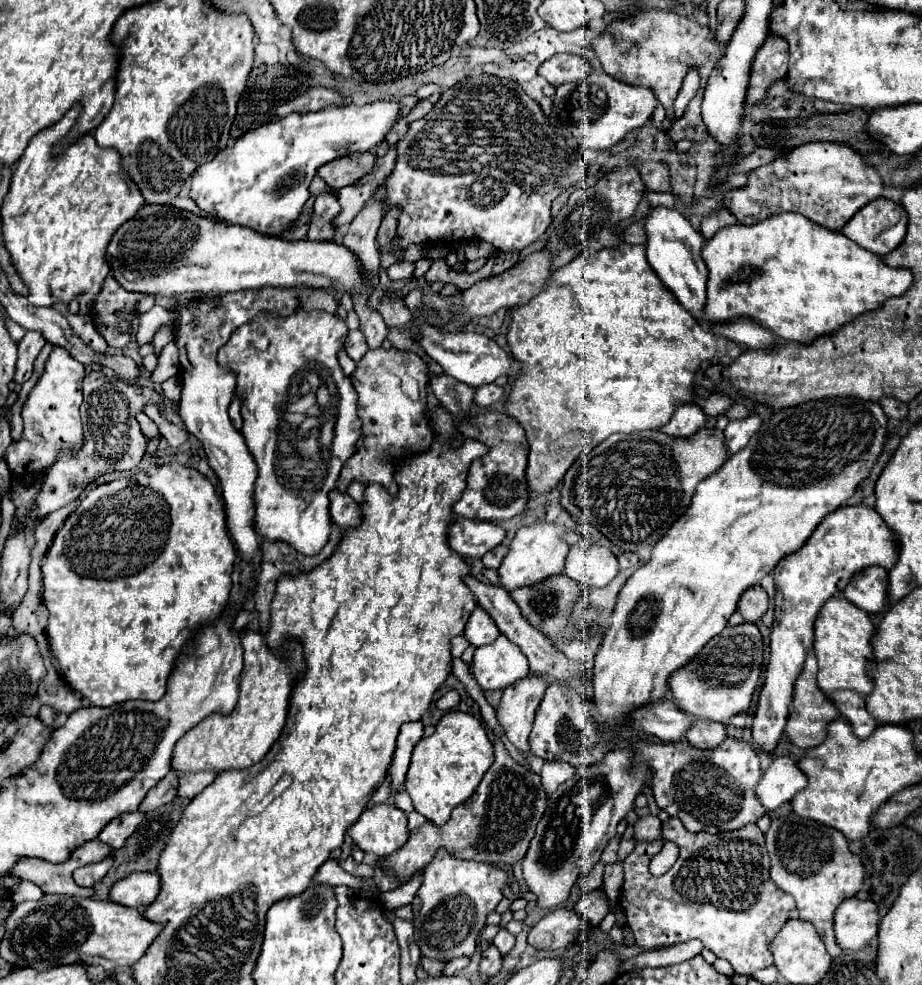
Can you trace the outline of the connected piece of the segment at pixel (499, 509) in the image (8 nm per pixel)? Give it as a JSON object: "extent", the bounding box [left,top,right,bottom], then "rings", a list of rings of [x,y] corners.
{"extent":[453,412,529,522],"rings":[[[485,412],[461,420],[459,430],[461,436],[487,444],[489,454],[473,460],[467,474],[467,488],[461,494],[461,500],[453,506],[453,512],[469,520],[489,522],[501,522],[525,512],[529,506],[529,484],[525,480],[529,442],[525,430],[517,426],[517,420],[511,420],[511,416],[503,412]]]}

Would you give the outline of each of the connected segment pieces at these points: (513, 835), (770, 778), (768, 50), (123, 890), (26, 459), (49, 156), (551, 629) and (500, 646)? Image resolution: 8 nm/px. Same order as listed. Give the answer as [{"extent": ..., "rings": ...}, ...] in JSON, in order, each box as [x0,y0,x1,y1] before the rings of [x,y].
[{"extent":[383,742,547,878],"rings":[[[497,742],[495,744],[495,762],[485,772],[481,784],[473,792],[473,796],[453,808],[447,824],[437,826],[433,822],[425,822],[423,826],[411,830],[411,836],[403,848],[395,854],[383,858],[383,868],[395,874],[397,878],[413,876],[423,870],[435,856],[435,852],[445,846],[453,856],[477,862],[495,862],[495,864],[515,864],[523,860],[529,842],[535,834],[535,826],[541,820],[547,808],[547,792],[541,784],[541,776],[517,764],[507,748]]]},{"extent":[757,756,809,810],"rings":[[[779,756],[763,774],[757,786],[757,796],[767,810],[775,810],[789,802],[807,784],[809,778],[799,770],[797,760],[791,756]]]},{"extent":[745,32,789,106],"rings":[[[769,32],[765,42],[759,46],[755,54],[745,104],[751,106],[757,100],[763,100],[771,82],[787,74],[787,64],[789,64],[789,42],[783,36]]]},{"extent":[111,872,161,910],"rings":[[[133,872],[111,888],[111,898],[117,904],[145,910],[161,892],[161,878],[155,872]]]},{"extent":[5,348,85,474],"rings":[[[53,348],[45,362],[45,372],[39,378],[39,382],[29,392],[29,398],[23,406],[23,422],[25,430],[19,442],[11,442],[5,456],[9,462],[9,468],[19,474],[39,474],[47,470],[55,462],[55,452],[59,448],[73,448],[77,450],[81,446],[83,436],[83,424],[79,418],[79,406],[83,402],[83,376],[85,366],[77,364],[69,352],[63,348]]]},{"extent":[1,102,145,314],"rings":[[[77,102],[61,118],[61,122],[55,122],[31,138],[17,162],[17,170],[13,172],[11,188],[1,208],[1,222],[5,246],[15,262],[17,272],[29,288],[29,304],[51,307],[57,300],[71,302],[81,294],[81,312],[87,314],[101,288],[101,282],[109,274],[109,264],[105,264],[105,244],[109,244],[109,236],[113,236],[113,232],[117,232],[117,228],[125,224],[129,216],[137,214],[137,208],[145,204],[145,198],[131,182],[129,174],[121,168],[121,154],[111,148],[101,148],[91,132],[79,134],[73,144],[63,148],[59,154],[53,154],[55,142],[61,142],[71,134],[81,110],[83,106]]]},{"extent":[509,574,585,652],"rings":[[[557,574],[557,576],[549,576],[545,580],[541,580],[541,584],[533,584],[533,588],[515,588],[513,592],[509,592],[511,598],[515,600],[515,604],[519,606],[521,614],[527,618],[527,622],[537,628],[539,632],[543,632],[555,646],[555,650],[563,652],[573,640],[565,636],[567,628],[573,626],[573,608],[577,604],[579,598],[585,596],[585,592],[581,590],[579,584],[575,584],[575,580],[569,580],[569,576]]]},{"extent":[473,634,529,690],"rings":[[[501,634],[495,642],[475,650],[473,676],[483,690],[503,690],[515,680],[529,676],[529,662],[519,646]]]}]

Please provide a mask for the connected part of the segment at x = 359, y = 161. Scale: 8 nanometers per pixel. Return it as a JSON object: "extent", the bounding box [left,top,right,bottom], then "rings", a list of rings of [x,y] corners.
{"extent":[317,152,377,192],"rings":[[[353,152],[353,156],[343,156],[337,160],[331,160],[329,164],[323,164],[317,174],[325,180],[325,184],[337,192],[343,186],[355,184],[365,174],[369,174],[375,166],[377,156],[373,152]]]}

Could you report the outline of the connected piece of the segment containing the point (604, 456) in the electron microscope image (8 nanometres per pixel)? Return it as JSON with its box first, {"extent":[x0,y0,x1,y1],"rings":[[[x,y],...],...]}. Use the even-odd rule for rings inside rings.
{"extent":[561,428,731,552],"rings":[[[701,428],[689,438],[675,438],[659,430],[613,434],[591,452],[579,456],[579,460],[567,470],[561,488],[561,504],[581,524],[595,526],[621,550],[643,552],[653,548],[665,536],[667,528],[689,508],[693,492],[701,480],[717,472],[729,456],[731,454],[725,448],[725,434],[717,428]]]}

